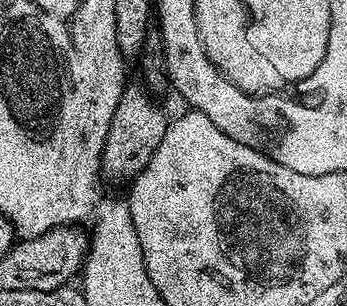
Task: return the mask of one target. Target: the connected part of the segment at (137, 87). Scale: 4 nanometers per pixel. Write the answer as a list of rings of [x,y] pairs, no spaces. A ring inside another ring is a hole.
[[[139,82],[128,83],[124,87],[103,147],[101,172],[106,179],[130,182],[139,176],[141,170],[145,170],[157,146],[161,146],[161,138],[165,138],[169,123],[169,116],[163,113],[161,104],[152,99]]]

